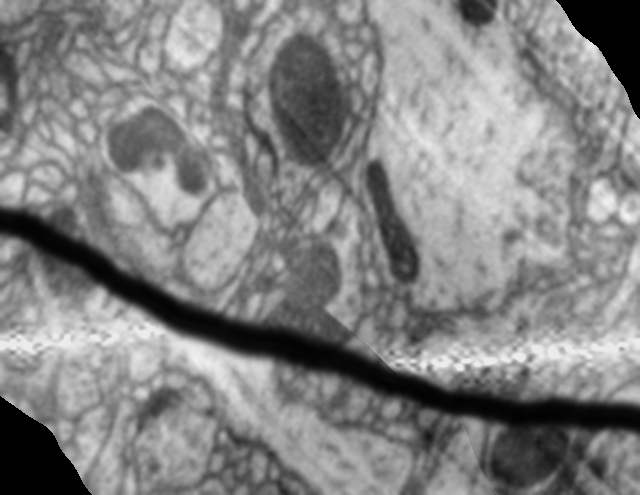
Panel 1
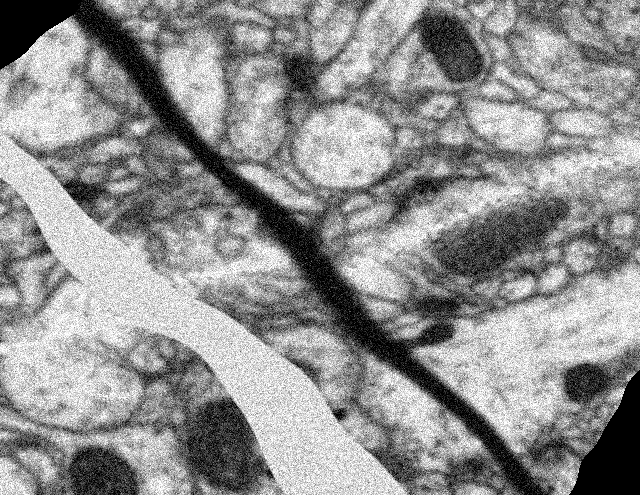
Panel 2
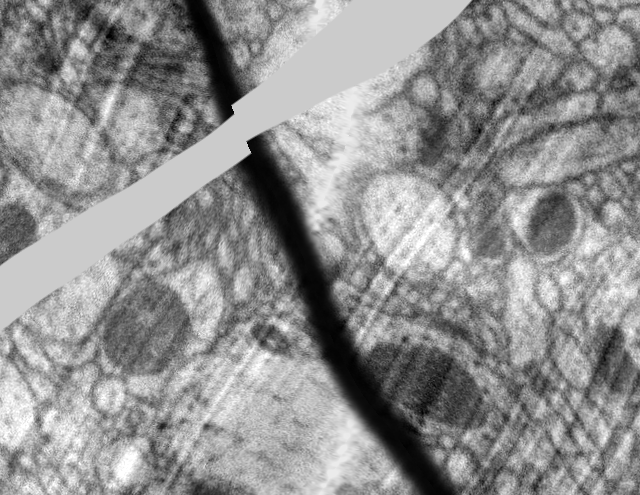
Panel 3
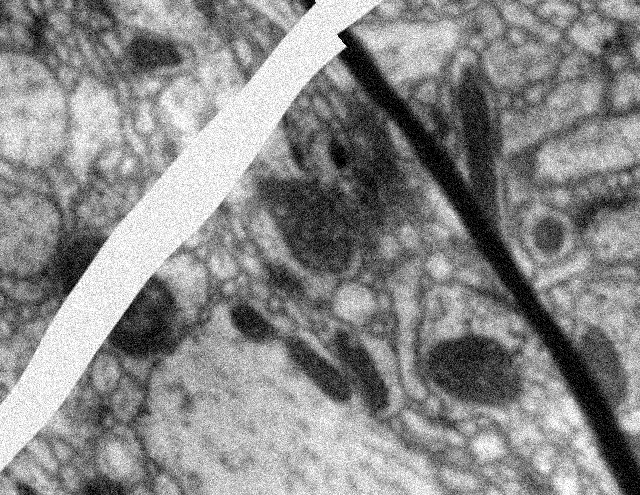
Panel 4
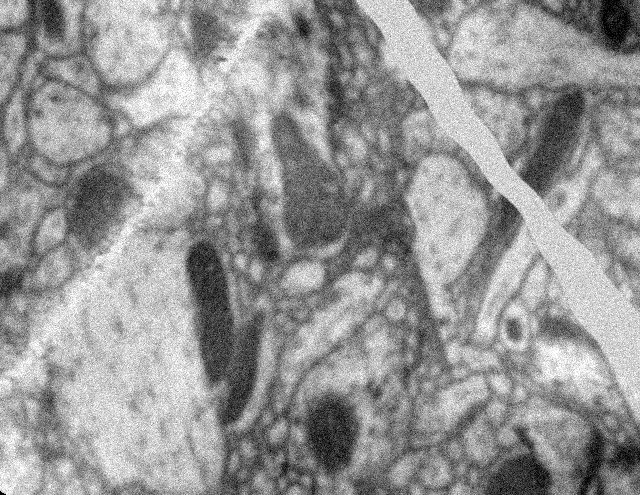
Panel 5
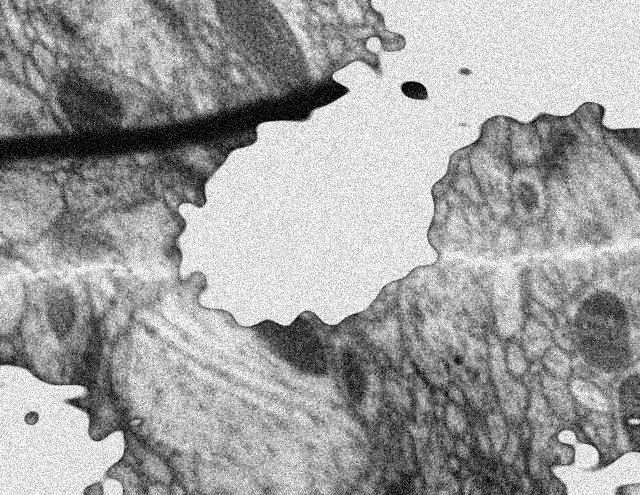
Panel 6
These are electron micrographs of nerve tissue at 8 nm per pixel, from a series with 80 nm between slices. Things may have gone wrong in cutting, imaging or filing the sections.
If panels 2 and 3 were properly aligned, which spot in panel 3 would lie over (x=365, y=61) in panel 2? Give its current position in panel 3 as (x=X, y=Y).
(x=479, y=181)

